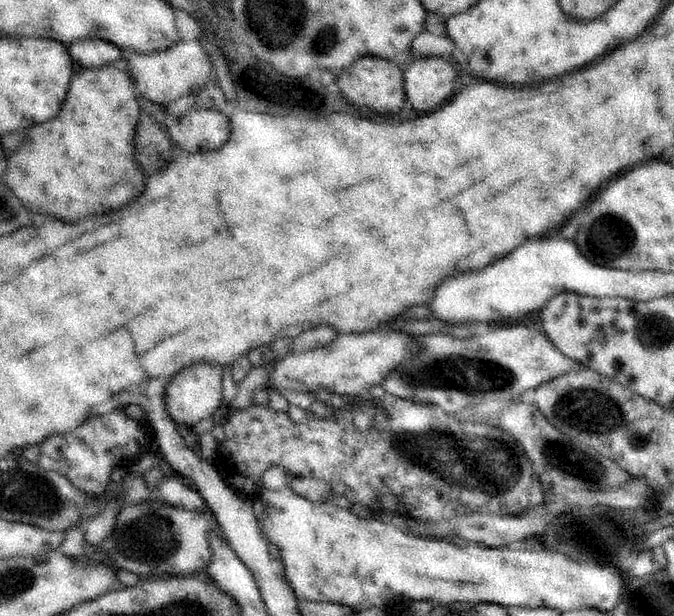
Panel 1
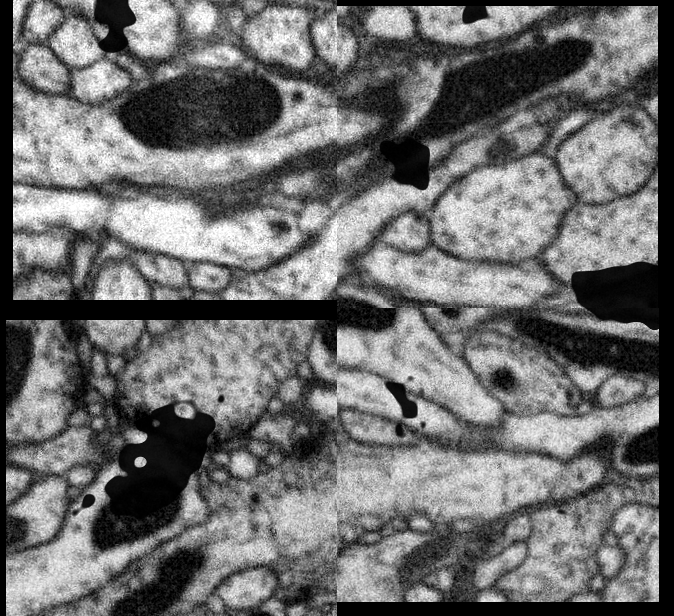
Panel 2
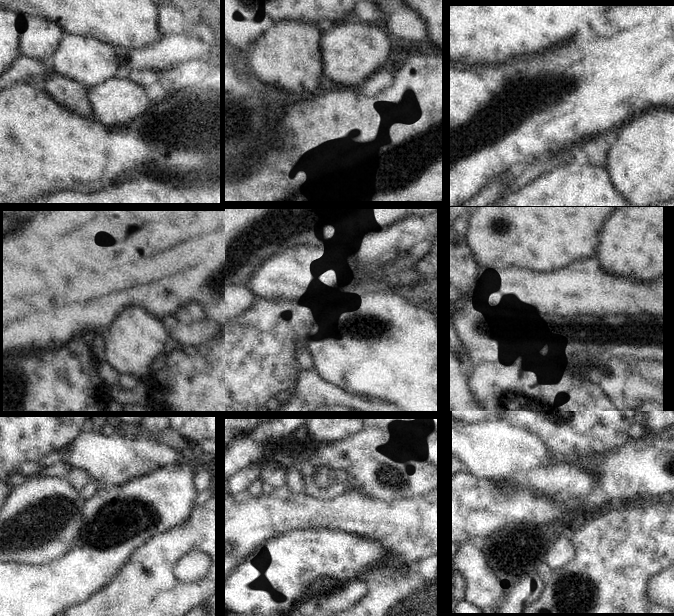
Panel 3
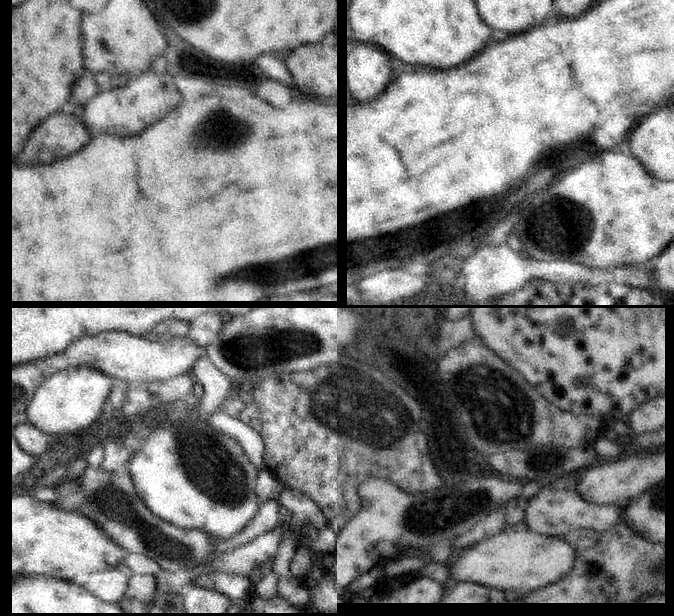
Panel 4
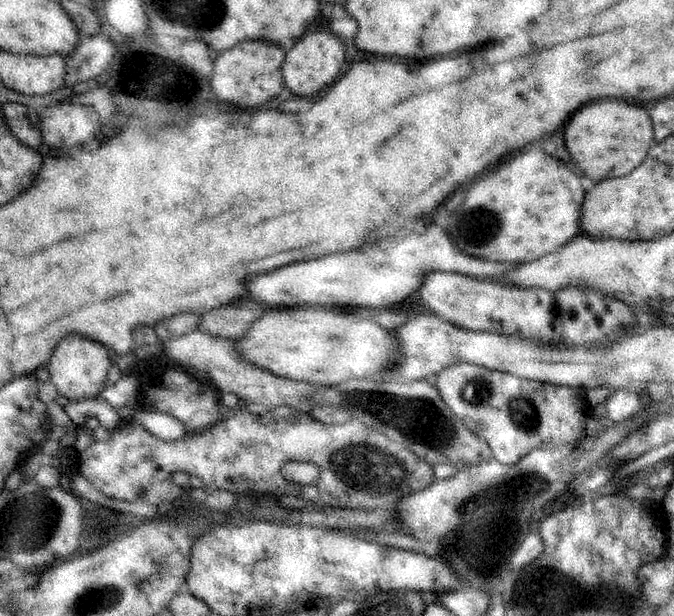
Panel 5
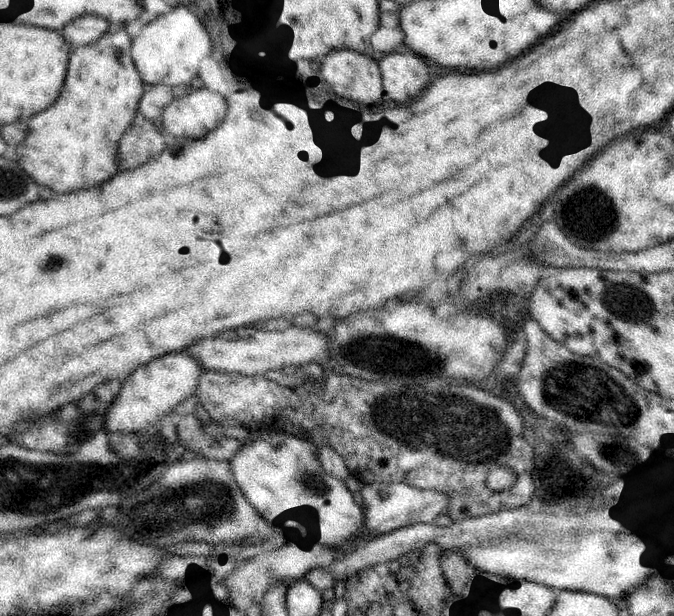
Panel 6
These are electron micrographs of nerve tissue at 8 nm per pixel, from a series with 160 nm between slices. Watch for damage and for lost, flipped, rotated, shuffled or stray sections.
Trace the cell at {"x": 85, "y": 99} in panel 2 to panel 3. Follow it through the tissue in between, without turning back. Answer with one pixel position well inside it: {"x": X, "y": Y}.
{"x": 114, "y": 103}

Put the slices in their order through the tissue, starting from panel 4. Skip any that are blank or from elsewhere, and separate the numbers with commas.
4, 6, 1, 5, 3, 2

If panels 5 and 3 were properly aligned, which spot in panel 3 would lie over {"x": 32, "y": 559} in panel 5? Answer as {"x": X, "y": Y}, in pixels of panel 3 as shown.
{"x": 56, "y": 563}

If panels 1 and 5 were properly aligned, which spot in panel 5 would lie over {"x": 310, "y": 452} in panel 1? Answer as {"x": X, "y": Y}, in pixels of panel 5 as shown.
{"x": 203, "y": 451}

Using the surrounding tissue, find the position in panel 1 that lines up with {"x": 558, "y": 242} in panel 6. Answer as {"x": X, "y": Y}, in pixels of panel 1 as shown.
{"x": 597, "y": 271}

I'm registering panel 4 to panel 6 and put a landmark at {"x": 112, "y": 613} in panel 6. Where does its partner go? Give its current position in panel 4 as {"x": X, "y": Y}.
{"x": 27, "y": 589}

